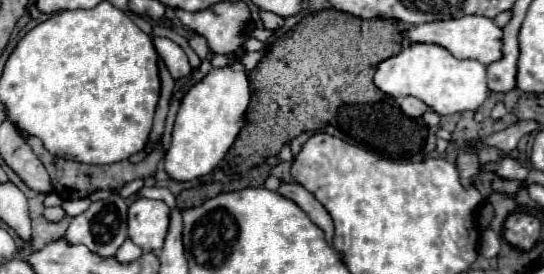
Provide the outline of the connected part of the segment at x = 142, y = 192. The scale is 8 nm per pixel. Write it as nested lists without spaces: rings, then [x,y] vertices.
[[[152,186],[152,188],[140,188],[138,192],[136,192],[138,196],[144,196],[144,198],[154,198],[154,200],[164,200],[170,208],[172,206],[176,206],[176,200],[174,200],[174,194],[168,190],[168,188],[156,188],[156,186]]]

